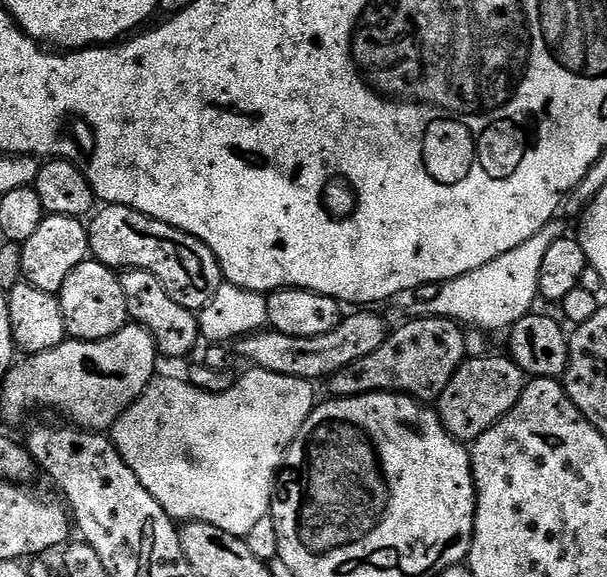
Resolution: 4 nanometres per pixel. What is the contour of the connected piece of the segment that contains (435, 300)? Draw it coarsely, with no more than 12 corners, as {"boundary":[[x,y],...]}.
{"boundary":[[555,218],[512,252],[441,283],[425,313],[483,332],[533,311]]}

